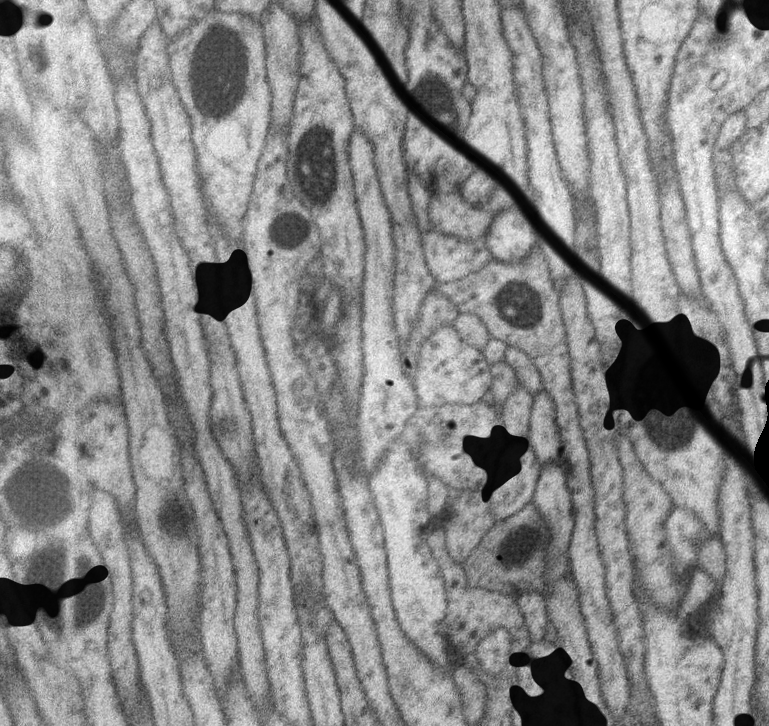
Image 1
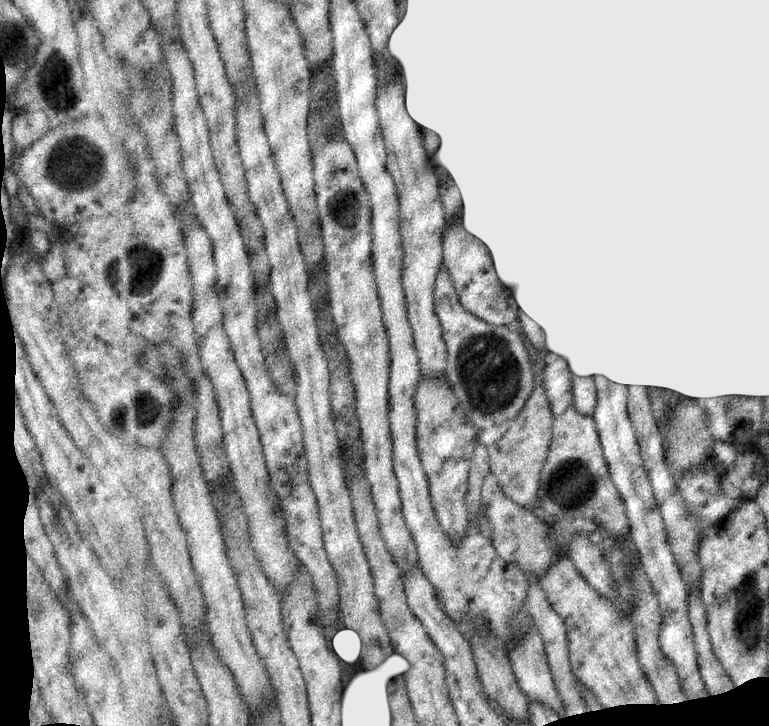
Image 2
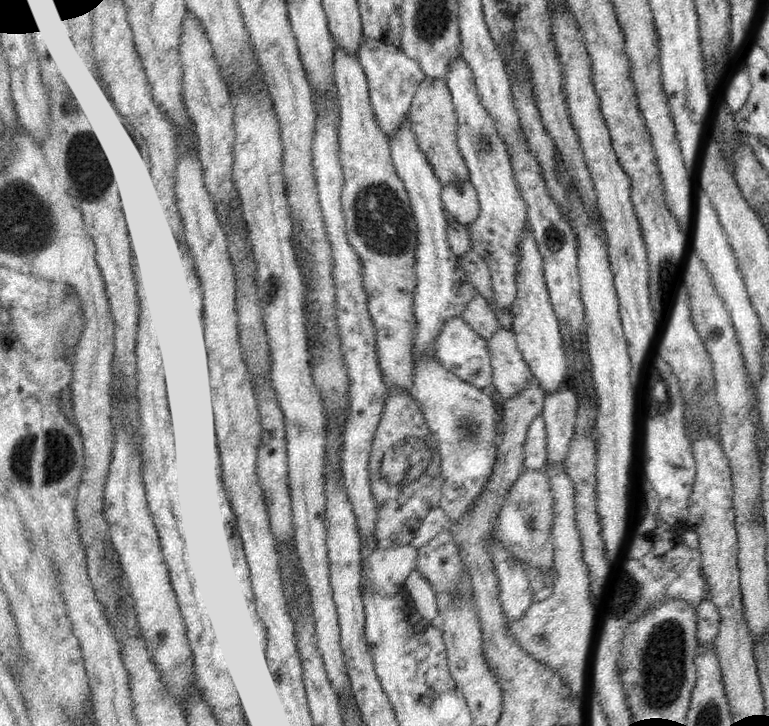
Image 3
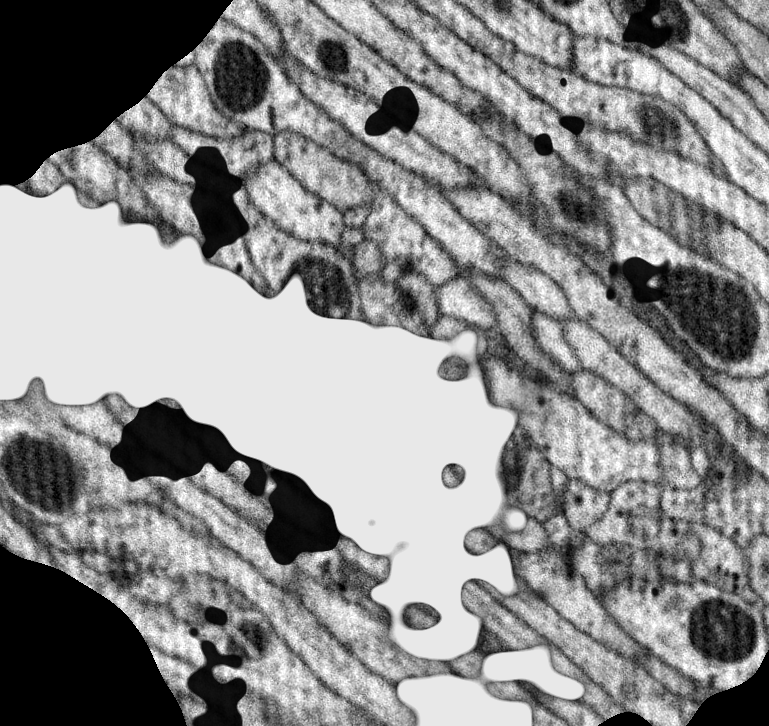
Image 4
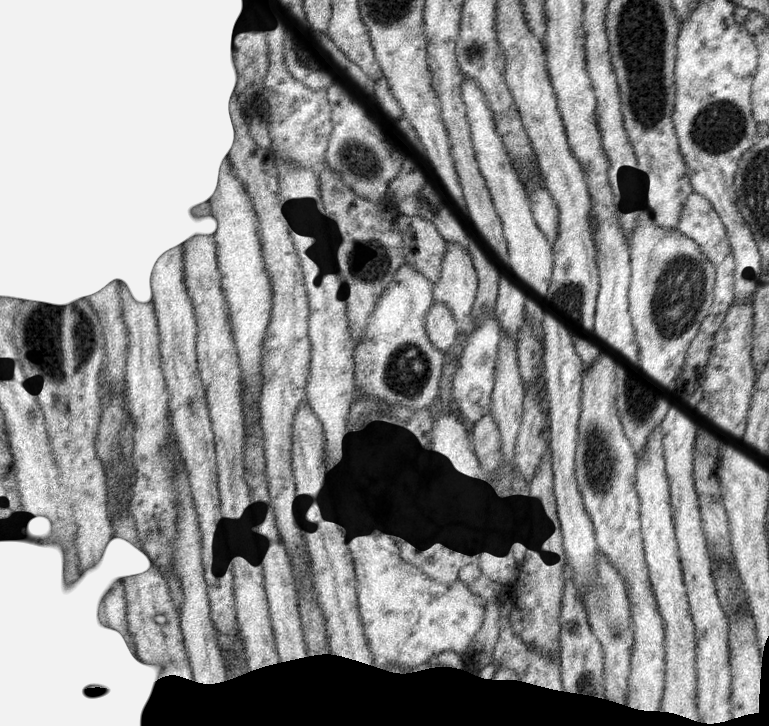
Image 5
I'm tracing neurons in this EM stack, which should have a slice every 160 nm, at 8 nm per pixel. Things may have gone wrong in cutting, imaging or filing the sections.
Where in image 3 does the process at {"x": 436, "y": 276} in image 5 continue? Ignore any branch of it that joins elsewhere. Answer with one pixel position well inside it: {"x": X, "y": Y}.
{"x": 481, "y": 317}

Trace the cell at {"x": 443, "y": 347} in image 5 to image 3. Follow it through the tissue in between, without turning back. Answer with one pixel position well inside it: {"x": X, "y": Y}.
{"x": 462, "y": 350}

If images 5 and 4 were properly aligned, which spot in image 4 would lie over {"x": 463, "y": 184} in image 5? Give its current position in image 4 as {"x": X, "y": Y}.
{"x": 402, "y": 179}

